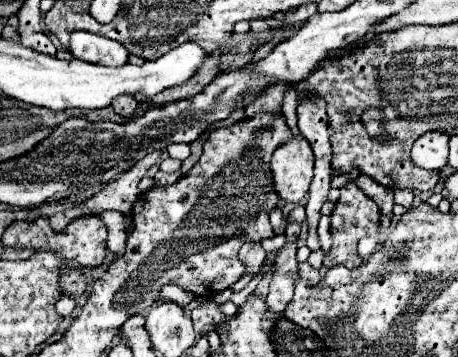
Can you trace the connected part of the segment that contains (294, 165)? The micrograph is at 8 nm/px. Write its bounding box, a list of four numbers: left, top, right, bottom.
[271,138,313,204]

